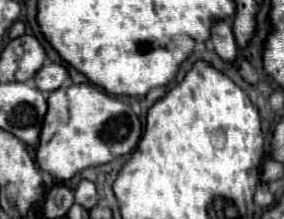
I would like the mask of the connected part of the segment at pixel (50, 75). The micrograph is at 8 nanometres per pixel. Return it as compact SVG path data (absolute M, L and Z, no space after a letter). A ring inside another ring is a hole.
M47 63L47 65L43 65L43 69L35 75L35 85L43 93L51 93L51 91L59 89L67 81L69 81L69 73L59 63Z

